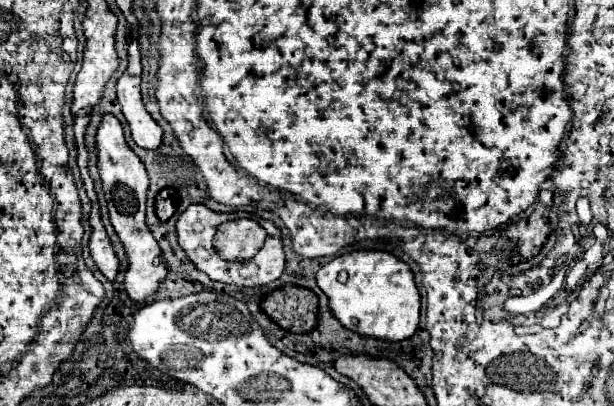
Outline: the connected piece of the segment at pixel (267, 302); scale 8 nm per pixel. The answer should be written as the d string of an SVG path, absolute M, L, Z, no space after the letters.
M284 285L262 297L260 309L290 333L310 333L318 321L318 297L298 285Z

